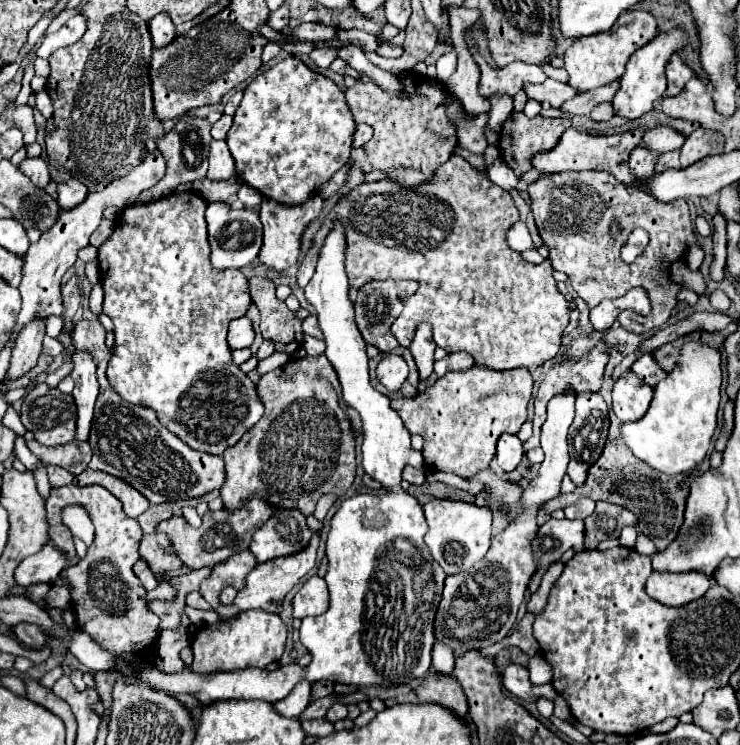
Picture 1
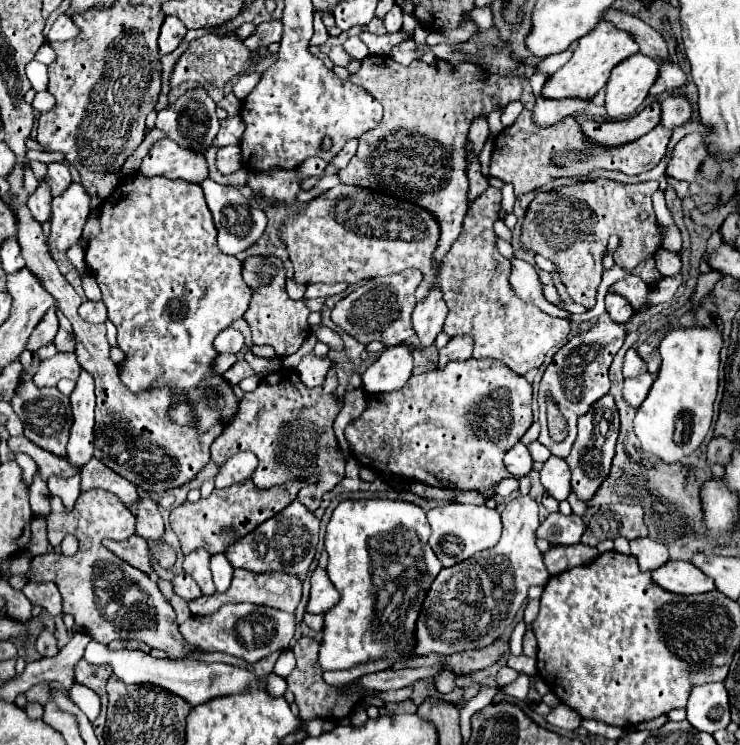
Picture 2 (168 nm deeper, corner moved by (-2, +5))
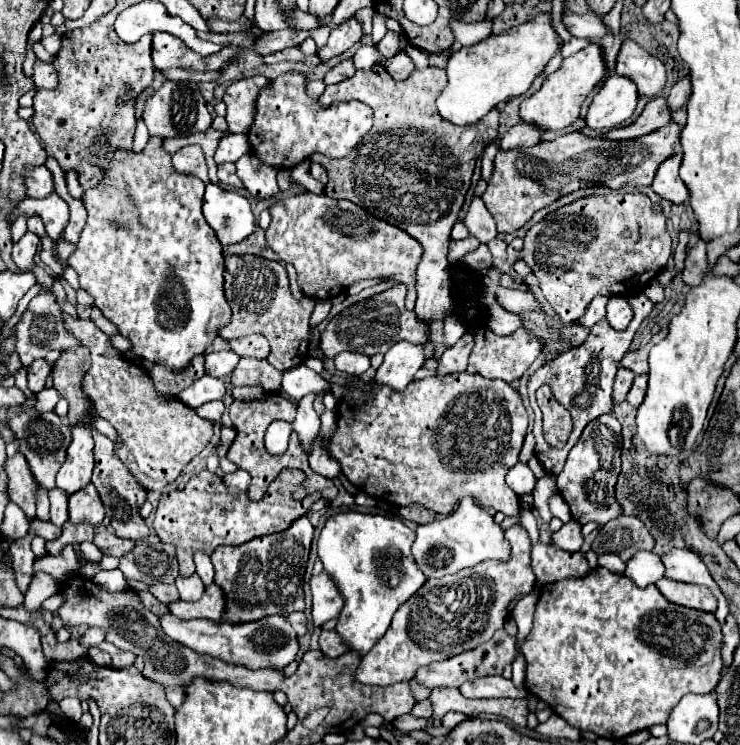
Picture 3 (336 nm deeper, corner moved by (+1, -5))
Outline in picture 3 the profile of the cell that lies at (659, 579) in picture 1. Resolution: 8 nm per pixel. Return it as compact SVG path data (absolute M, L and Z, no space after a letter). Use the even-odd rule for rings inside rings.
M661 578L655 586L673 604L703 610L703 612L715 612L715 608L717 608L717 600L709 588L703 588L697 584L675 582L675 580L667 580L667 578Z

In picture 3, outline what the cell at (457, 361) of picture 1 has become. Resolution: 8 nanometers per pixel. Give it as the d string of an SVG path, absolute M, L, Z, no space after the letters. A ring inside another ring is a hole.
M465 332L455 346L451 346L451 348L447 348L447 350L443 352L443 356L439 358L437 374L465 372L465 368L467 368L467 358L469 358L469 354L471 354L471 350L473 350L473 344L475 344L475 342L473 342L471 332Z

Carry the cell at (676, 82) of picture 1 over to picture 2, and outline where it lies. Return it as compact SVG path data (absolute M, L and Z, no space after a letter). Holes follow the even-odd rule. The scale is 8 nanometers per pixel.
M610 10L604 20L610 20L614 24L618 24L618 28L624 28L624 30L630 30L638 40L640 44L640 52L642 54L648 54L660 62L670 62L670 54L668 54L668 44L666 40L662 38L660 32L656 32L652 26L648 26L646 22L630 16L630 14L624 14L624 12L618 12L618 10Z

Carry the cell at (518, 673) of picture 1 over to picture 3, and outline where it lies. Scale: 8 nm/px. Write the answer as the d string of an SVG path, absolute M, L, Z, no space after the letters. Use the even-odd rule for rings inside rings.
M485 676L479 680L471 680L459 686L459 692L465 698L525 698L527 690L517 688L511 680L503 676Z

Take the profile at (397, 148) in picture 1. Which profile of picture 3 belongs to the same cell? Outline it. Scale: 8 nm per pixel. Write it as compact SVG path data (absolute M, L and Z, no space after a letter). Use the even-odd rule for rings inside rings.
M375 64L369 70L357 70L353 78L343 80L339 84L327 86L325 92L319 96L319 104L323 108L331 106L333 102L343 100L359 100L371 106L373 110L373 128L363 140L353 148L353 152L341 160L331 160L327 156L311 156L311 162L319 162L327 166L329 182L325 186L325 194L331 198L345 198L355 204L359 204L363 210L367 210L371 216L379 220L389 220L389 224L395 224L397 228L403 228L411 238L419 240L423 246L421 262L417 264L417 302L415 312L419 320L429 322L431 316L447 316L447 310L453 300L453 282L449 274L449 262L447 262L447 248L449 248L449 234L451 228L459 216L459 210L463 206L465 194L471 184L473 168L477 158L483 154L485 146L491 144L497 138L497 124L499 124L499 112L491 110L483 120L471 126L453 126L445 122L437 110L435 110L435 98L447 84L445 70L439 68L421 68L415 70L407 80L393 80L385 66Z

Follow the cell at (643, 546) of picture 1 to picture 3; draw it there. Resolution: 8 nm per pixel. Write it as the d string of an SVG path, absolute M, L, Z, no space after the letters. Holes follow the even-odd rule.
M637 552L627 562L625 574L637 586L649 586L649 584L655 584L663 576L663 564L661 564L659 556L653 552Z

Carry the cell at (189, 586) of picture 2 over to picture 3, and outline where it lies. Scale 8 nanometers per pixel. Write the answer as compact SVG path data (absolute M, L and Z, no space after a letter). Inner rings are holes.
M155 582L149 586L149 592L163 604L169 604L169 602L175 602L179 600L179 594L177 594L177 588L175 584L161 584L161 582Z

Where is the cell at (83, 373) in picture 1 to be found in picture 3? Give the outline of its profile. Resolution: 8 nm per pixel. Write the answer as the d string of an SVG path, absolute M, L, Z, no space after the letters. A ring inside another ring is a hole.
M83 424L73 426L73 442L67 448L67 460L57 472L57 488L67 496L85 488L93 472L93 438Z

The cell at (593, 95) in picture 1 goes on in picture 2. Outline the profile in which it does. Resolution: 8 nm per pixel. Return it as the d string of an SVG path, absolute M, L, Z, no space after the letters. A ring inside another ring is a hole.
M538 98L536 100L536 108L532 110L534 120L540 126L550 126L560 122L564 116L572 116L576 112L582 112L588 104L592 104L592 100L576 100L576 98L564 98L564 100L546 100L546 98Z

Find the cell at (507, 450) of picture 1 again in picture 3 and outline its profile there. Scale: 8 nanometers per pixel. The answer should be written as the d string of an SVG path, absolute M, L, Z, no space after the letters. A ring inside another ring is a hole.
M515 464L509 474L507 474L507 486L517 494L517 496L525 496L525 494L531 494L533 488L535 488L535 476L533 472L529 470L527 464Z

